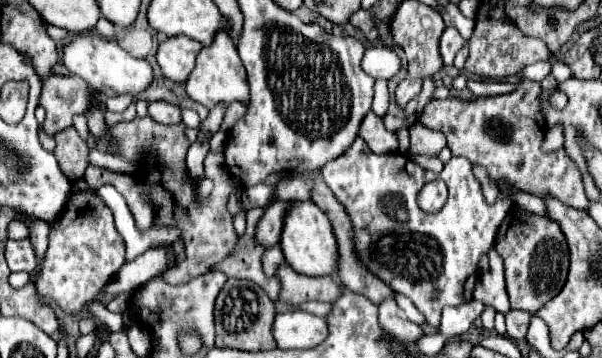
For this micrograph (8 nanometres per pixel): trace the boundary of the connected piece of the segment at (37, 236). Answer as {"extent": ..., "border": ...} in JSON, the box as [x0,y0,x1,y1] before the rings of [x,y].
{"extent":[24,215,50,283],"border":[[[24,215],[24,223],[30,227],[30,241],[32,241],[34,251],[36,251],[36,257],[38,257],[38,265],[30,273],[30,283],[36,283],[38,281],[38,275],[40,275],[40,269],[42,269],[42,261],[44,261],[46,249],[48,249],[48,233],[50,233],[50,227],[48,227],[46,221],[34,219],[30,215]]]}

